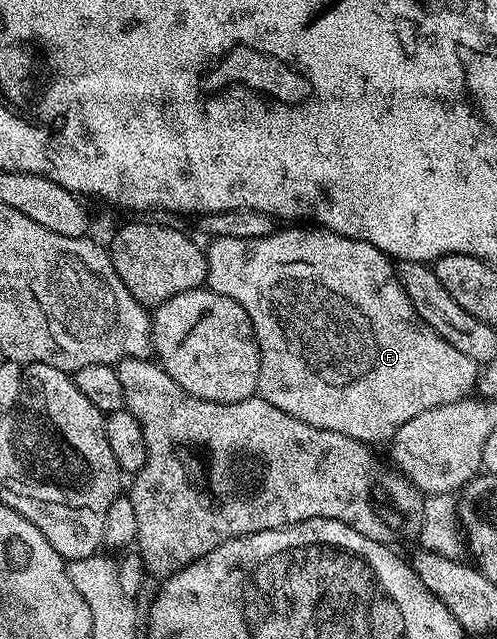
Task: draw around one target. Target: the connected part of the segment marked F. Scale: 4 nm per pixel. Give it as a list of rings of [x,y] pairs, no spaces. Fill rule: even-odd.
[[[282,227],[260,239],[216,237],[205,246],[205,250],[208,263],[206,285],[220,295],[228,295],[228,299],[236,299],[236,303],[240,303],[240,307],[248,311],[248,319],[254,328],[254,338],[262,360],[257,396],[272,403],[272,407],[280,407],[280,411],[317,429],[336,431],[340,435],[348,435],[357,441],[386,443],[396,435],[396,431],[400,431],[400,427],[404,427],[404,423],[408,423],[408,419],[416,419],[420,411],[428,411],[444,403],[456,403],[469,398],[475,392],[480,376],[478,362],[468,359],[468,355],[463,355],[461,351],[456,351],[456,347],[452,347],[448,339],[432,331],[432,327],[428,327],[428,323],[424,323],[424,319],[416,315],[416,311],[408,303],[408,295],[404,295],[396,279],[391,258],[381,253],[376,247],[372,247],[372,243],[364,243],[360,239],[345,237],[334,233],[331,229],[321,227]]]

